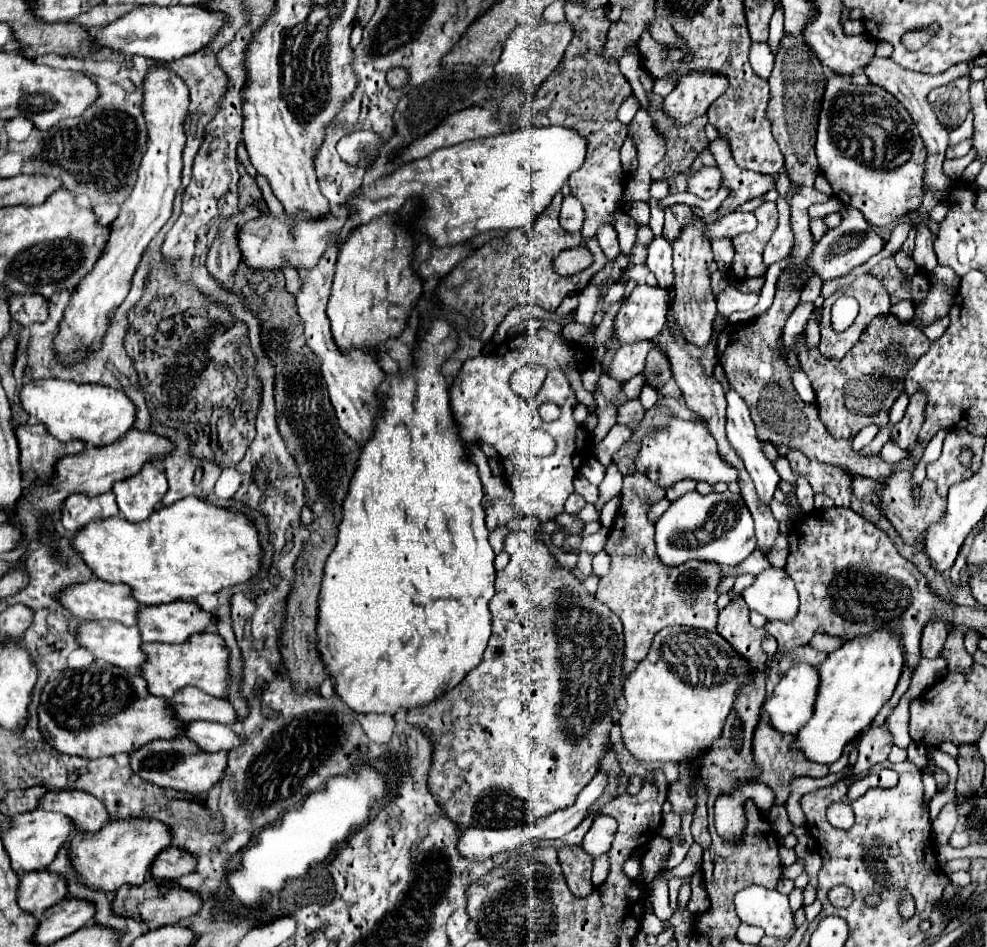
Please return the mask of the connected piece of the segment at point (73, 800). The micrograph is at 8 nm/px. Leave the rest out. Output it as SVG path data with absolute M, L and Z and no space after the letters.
M52 790L42 798L42 808L66 814L80 830L98 832L110 822L104 802L86 790Z

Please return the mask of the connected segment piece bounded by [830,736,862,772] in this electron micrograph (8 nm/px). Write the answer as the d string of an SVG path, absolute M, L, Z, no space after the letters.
M858 736L854 742L850 742L850 744L844 748L842 756L840 756L840 758L838 758L838 760L836 760L832 766L830 766L830 772L840 772L840 770L842 770L842 768L848 764L848 754L850 754L850 750L852 750L852 748L856 748L856 746L858 746L860 738L862 738L862 736Z

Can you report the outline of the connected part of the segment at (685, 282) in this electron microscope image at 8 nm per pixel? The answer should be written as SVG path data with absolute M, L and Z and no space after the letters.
M694 214L692 222L680 230L680 236L672 242L674 248L674 302L672 302L672 316L676 326L680 328L684 340L692 346L706 348L712 336L712 320L716 316L716 296L710 288L710 274L708 266L712 262L712 246L710 240L704 236L706 230L704 218Z

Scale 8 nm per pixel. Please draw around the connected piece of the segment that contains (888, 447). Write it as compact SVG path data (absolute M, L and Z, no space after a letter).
M888 442L888 444L884 444L884 448L880 450L880 454L882 454L882 458L886 460L886 462L900 462L902 458L906 458L906 456L910 456L910 450L908 448L900 448L896 442Z

